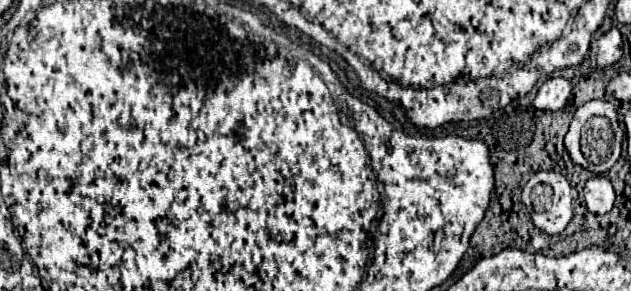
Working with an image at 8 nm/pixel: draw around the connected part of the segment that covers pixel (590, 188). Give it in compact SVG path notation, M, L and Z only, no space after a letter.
M591 177L585 183L583 195L587 201L587 209L597 215L609 213L613 207L613 201L615 201L615 191L607 177Z

